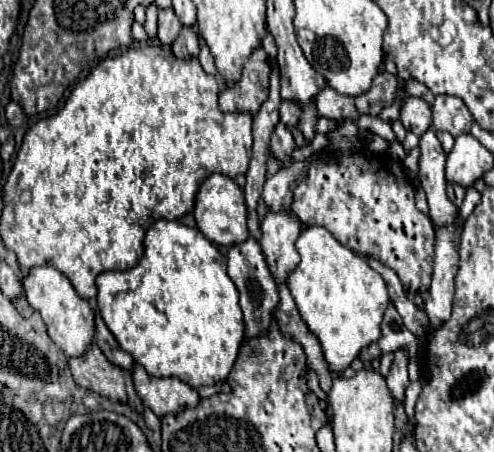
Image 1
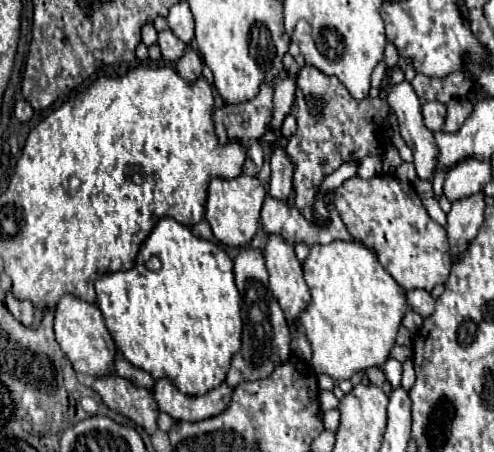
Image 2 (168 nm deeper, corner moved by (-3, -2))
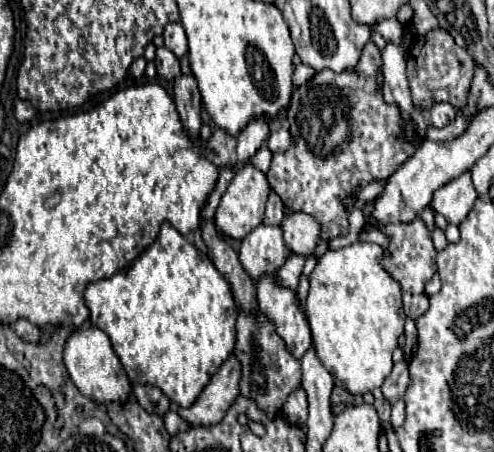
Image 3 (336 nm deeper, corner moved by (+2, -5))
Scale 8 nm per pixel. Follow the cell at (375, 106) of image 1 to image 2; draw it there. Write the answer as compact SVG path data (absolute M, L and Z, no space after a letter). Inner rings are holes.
M310 64L300 68L296 74L296 98L292 104L298 128L292 134L286 152L294 162L294 204L306 220L314 220L310 206L316 186L326 174L334 172L348 156L362 160L368 154L384 154L382 122L388 112L390 106L384 98L354 100L336 76L326 76Z

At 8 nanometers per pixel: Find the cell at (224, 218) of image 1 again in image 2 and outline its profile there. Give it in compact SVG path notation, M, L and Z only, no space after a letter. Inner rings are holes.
M238 176L232 180L214 178L208 188L208 202L206 202L206 220L212 228L214 238L224 246L246 246L260 226L260 208L264 202L266 190L252 176Z

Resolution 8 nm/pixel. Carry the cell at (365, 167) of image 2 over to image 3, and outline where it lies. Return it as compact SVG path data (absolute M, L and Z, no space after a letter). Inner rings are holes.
M259 225L243 239L239 261L247 275L251 275L253 281L259 281L263 275L275 273L289 253L291 251L287 251L287 245L283 243L281 227Z

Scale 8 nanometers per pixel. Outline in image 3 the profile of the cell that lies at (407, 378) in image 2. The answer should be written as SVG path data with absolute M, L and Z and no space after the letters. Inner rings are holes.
M397 401L393 405L393 413L391 413L391 425L393 425L393 429L397 431L403 425L403 421L405 421L405 403Z

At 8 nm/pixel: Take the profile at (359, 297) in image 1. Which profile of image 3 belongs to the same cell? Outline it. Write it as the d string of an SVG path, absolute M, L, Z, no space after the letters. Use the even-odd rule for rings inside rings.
M361 243L327 251L319 263L315 265L309 283L309 297L305 301L305 315L311 325L311 335L315 343L315 351L325 365L325 369L333 375L337 387L345 389L351 395L365 395L381 387L383 379L391 373L393 361L391 355L397 349L397 339L403 333L405 313L401 303L401 287L399 283L381 267L381 259L385 257L385 249L375 243Z

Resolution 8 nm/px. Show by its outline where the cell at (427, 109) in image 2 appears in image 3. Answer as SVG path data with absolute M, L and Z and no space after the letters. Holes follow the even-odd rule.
M437 103L435 107L429 109L429 115L431 115L431 125L445 127L455 119L457 109L451 103Z

